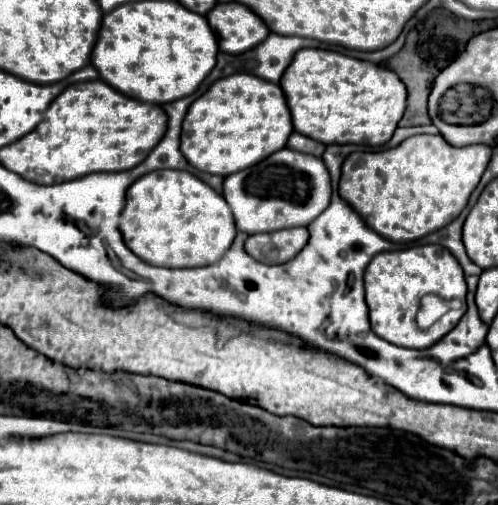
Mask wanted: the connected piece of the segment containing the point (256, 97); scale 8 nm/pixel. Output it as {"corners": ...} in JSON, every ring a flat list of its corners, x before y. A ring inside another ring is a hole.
{"corners":[[235,73,215,81,189,107,183,121,181,151,199,171,227,177,283,149,291,133,293,121,283,89,257,75]]}

